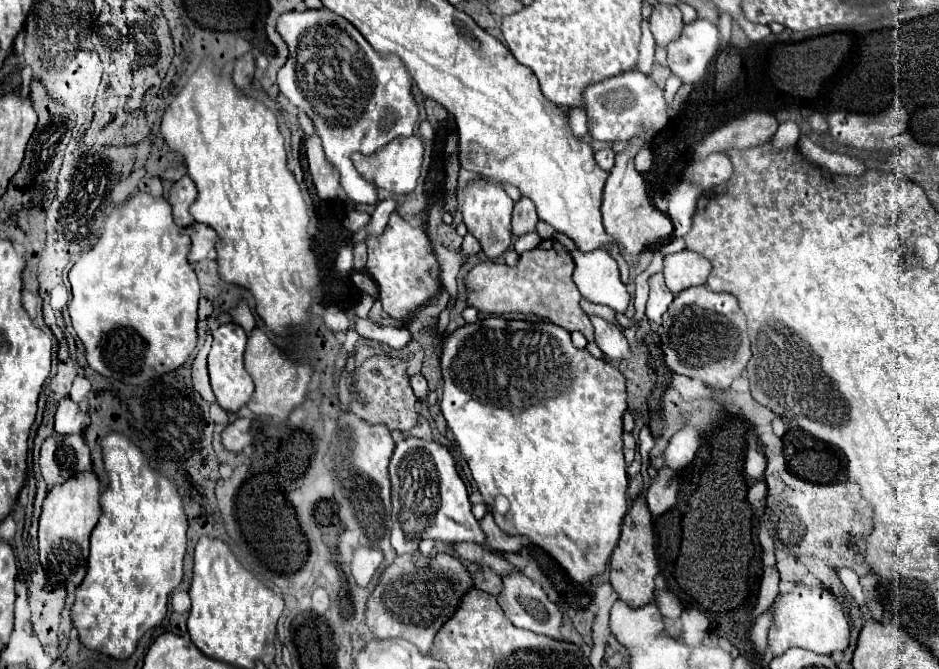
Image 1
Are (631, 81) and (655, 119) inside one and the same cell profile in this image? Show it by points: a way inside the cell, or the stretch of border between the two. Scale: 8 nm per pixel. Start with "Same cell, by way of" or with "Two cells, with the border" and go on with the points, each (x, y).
Same cell, by way of (644, 100)

